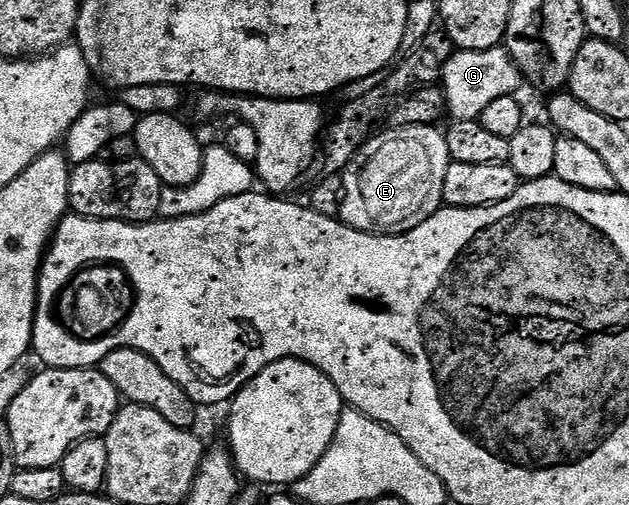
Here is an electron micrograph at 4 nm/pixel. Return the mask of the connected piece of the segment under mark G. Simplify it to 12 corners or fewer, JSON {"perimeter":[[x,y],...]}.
{"perimeter":[[503,45],[456,50],[442,79],[449,115],[477,121],[524,77]]}

